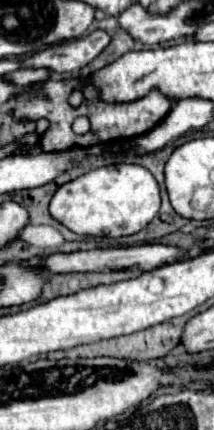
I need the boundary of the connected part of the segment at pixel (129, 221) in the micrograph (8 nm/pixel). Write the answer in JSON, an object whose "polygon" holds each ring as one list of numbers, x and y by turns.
{"polygon":[[110,164,62,184,50,200,50,214,68,230,82,236,120,238,140,232,160,208,154,176,136,164]]}

